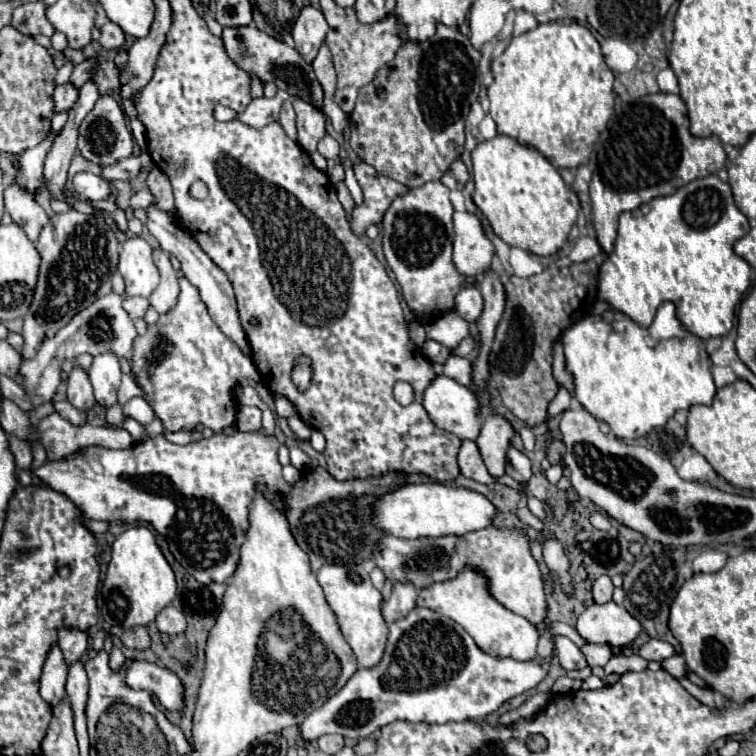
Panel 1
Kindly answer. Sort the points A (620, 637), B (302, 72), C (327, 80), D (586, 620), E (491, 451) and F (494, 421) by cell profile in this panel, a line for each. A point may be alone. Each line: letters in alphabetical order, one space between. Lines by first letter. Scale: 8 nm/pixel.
A D
B
C
E F

